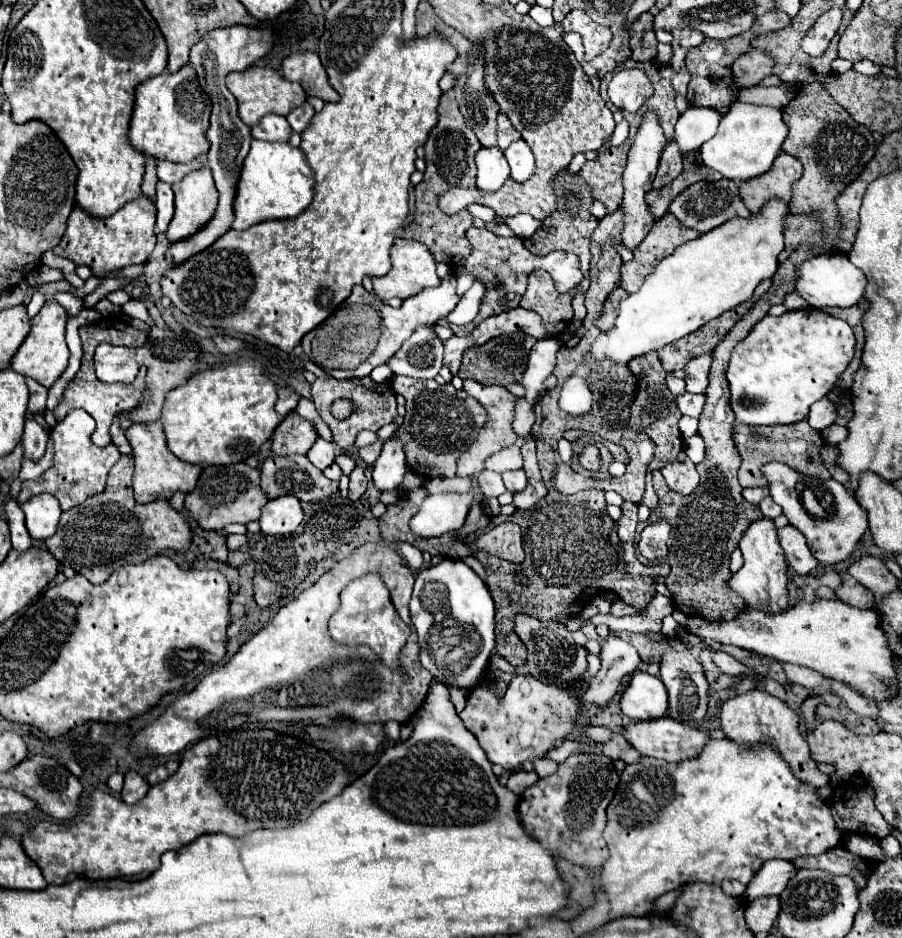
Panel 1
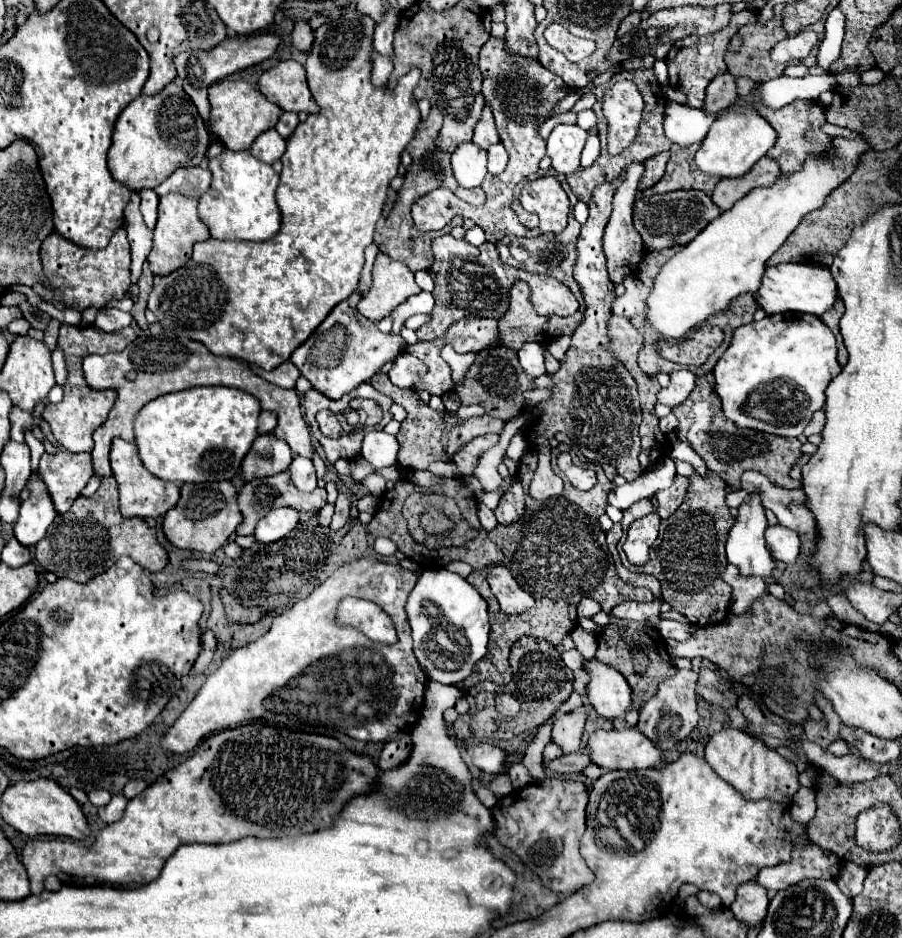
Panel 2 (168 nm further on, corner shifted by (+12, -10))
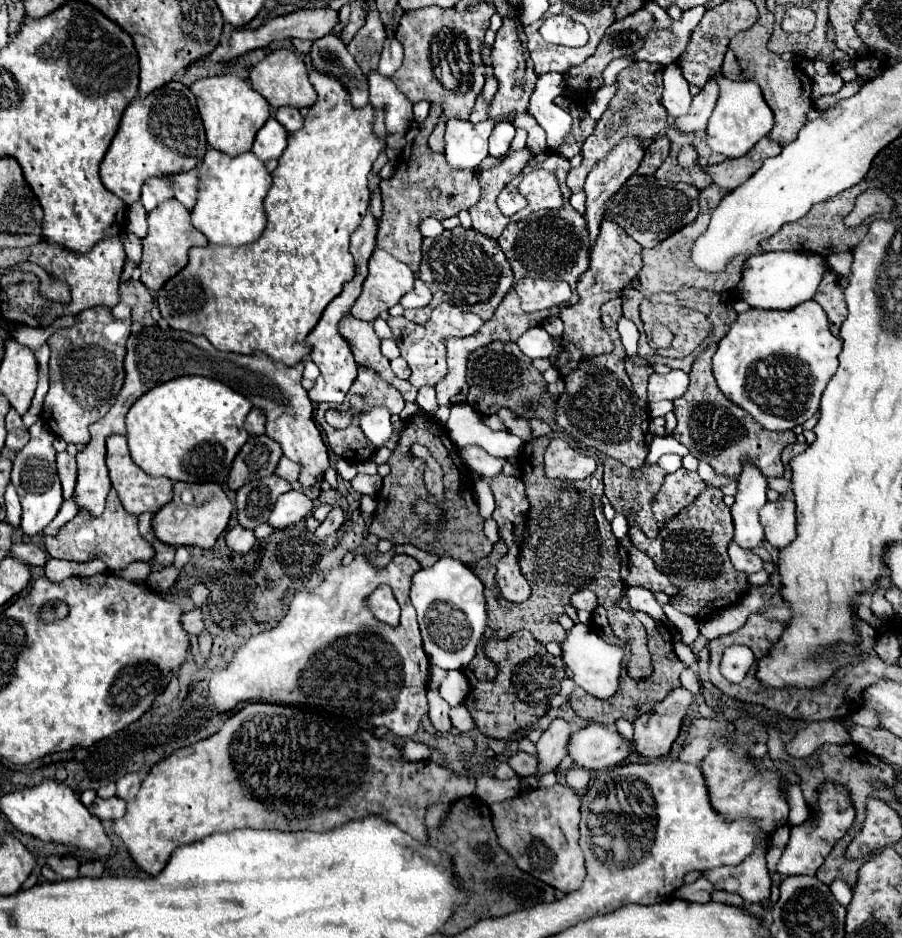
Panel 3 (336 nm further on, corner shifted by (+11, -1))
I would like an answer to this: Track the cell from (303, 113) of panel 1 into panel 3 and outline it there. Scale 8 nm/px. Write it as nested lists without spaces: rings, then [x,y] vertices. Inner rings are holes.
[[[278,108],[274,110],[274,118],[288,130],[288,132],[296,132],[302,128],[304,118],[296,108]]]

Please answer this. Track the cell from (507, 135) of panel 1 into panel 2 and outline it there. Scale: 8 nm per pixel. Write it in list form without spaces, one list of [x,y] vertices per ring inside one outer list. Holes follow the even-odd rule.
[[[485,105],[483,117],[477,123],[475,133],[473,133],[473,143],[483,147],[483,149],[489,149],[491,145],[495,145],[495,141],[499,141],[499,135],[497,135],[497,129],[495,129],[495,121],[493,121],[491,109]]]

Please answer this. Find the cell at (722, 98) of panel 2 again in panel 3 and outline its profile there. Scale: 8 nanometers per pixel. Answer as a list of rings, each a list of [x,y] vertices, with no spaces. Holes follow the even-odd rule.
[[[708,82],[700,94],[696,94],[692,98],[692,106],[688,110],[688,116],[682,118],[674,118],[672,126],[680,132],[696,132],[696,130],[706,130],[708,118],[714,110],[716,98],[718,98],[718,84],[716,82]]]

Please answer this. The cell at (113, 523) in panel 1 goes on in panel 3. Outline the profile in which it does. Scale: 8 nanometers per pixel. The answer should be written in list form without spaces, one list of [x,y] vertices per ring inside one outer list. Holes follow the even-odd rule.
[[[110,490],[106,498],[106,508],[104,514],[94,518],[88,512],[76,514],[54,538],[44,538],[46,542],[46,552],[52,558],[62,558],[62,560],[74,560],[74,562],[90,562],[94,558],[100,558],[110,570],[122,570],[130,562],[136,560],[152,560],[154,548],[138,534],[138,520],[134,514],[128,514],[114,490]]]

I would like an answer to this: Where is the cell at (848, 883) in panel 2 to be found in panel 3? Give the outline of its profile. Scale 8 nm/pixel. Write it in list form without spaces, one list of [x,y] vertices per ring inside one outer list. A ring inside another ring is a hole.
[[[834,880],[832,884],[830,884],[830,892],[834,894],[834,898],[846,908],[848,904],[850,904],[850,900],[852,900],[852,890],[850,890],[850,886],[844,882],[844,880]]]

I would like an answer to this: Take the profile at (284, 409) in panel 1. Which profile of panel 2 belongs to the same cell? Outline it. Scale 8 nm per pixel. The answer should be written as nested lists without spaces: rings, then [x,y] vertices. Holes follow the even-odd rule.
[[[261,411],[259,415],[259,433],[271,433],[277,425],[277,417],[271,411]]]

